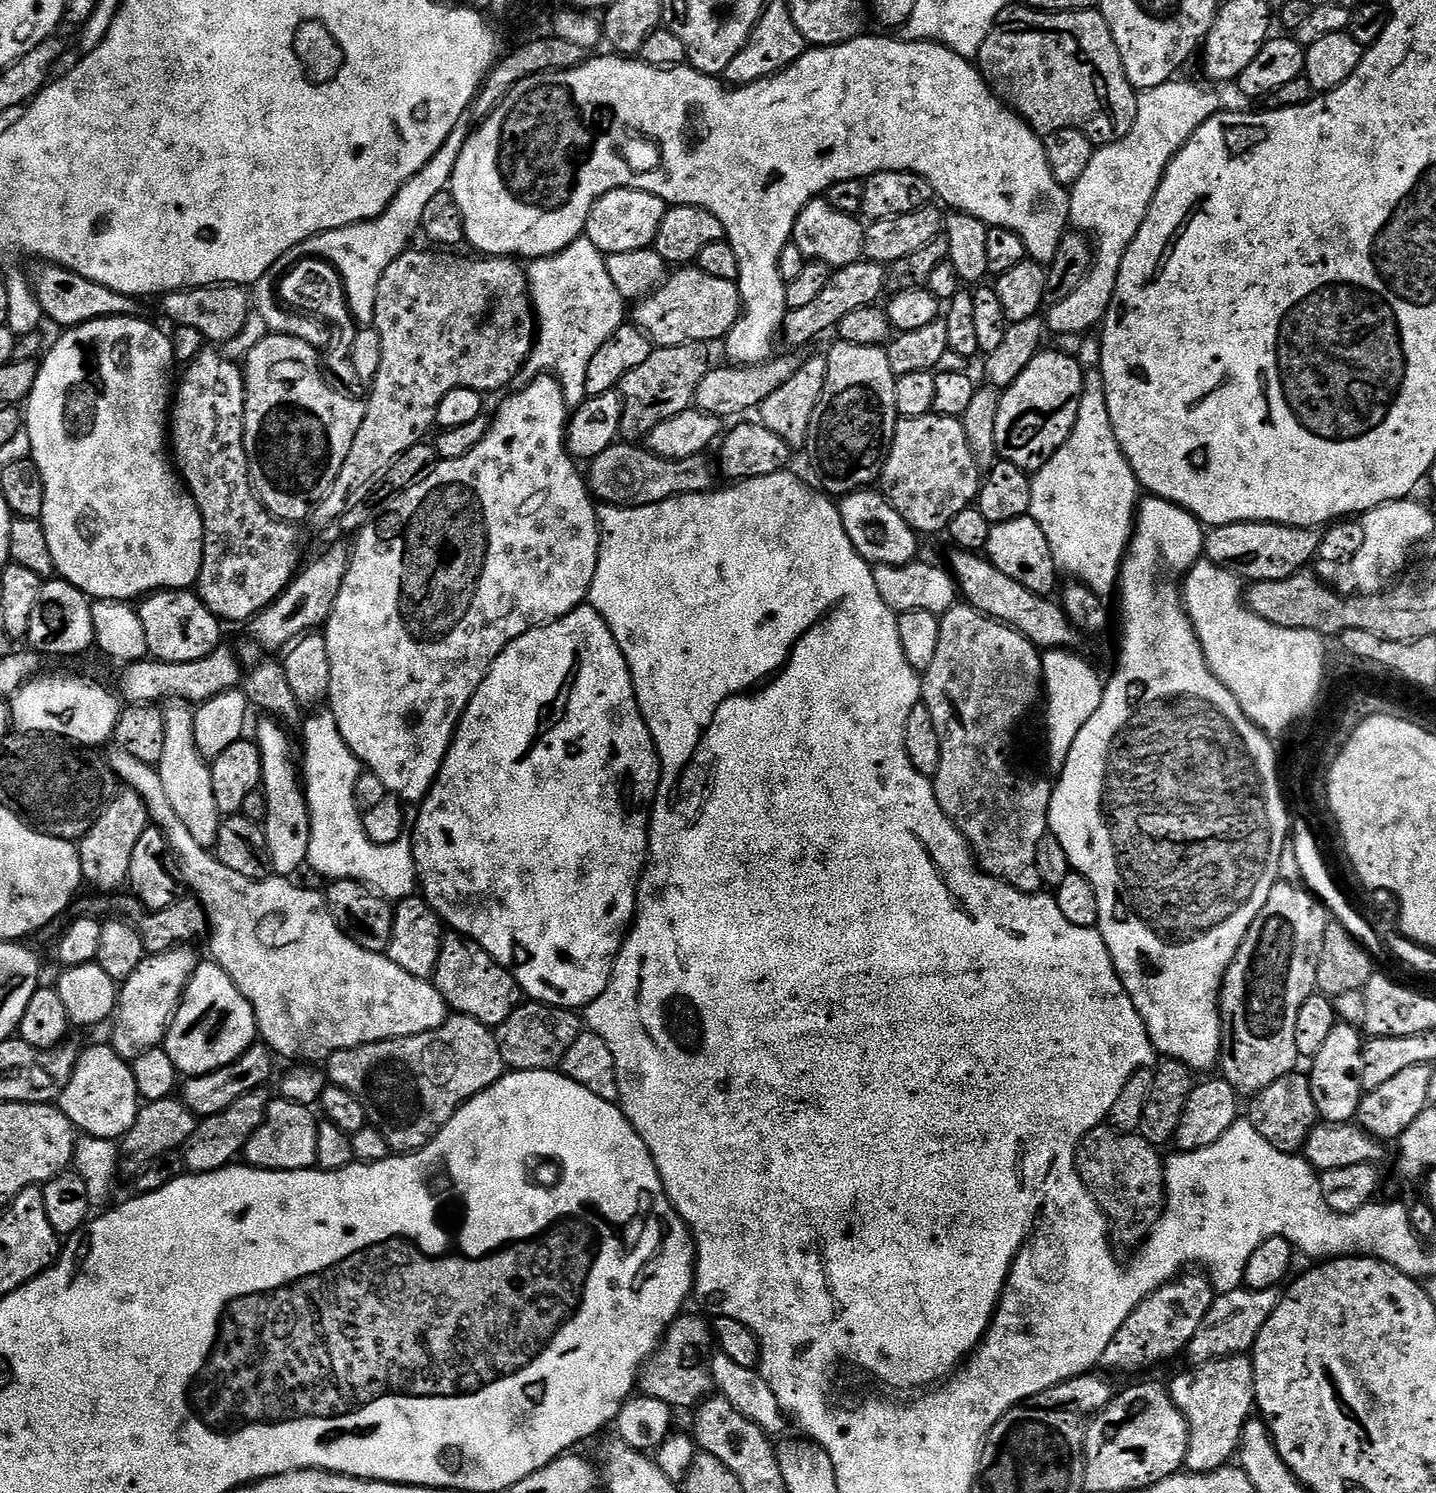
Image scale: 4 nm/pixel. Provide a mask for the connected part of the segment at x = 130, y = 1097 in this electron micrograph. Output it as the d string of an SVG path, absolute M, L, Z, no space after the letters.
M111 1043L85 1047L66 1090L62 1090L58 1107L83 1135L119 1141L134 1126L134 1118L142 1107L131 1063L122 1059Z

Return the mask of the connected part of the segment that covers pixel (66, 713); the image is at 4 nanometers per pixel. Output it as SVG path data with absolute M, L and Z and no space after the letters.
M52 672L49 676L37 675L22 685L10 697L10 711L12 714L11 727L20 734L39 734L53 738L65 736L76 744L85 744L88 748L96 748L113 739L116 735L116 724L120 720L122 700L115 691L108 692L104 684L91 680L88 676L63 676L60 672Z

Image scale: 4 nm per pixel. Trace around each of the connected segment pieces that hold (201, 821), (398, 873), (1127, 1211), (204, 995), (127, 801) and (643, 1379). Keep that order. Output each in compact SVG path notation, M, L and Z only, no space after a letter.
M176 702L163 709L166 722L166 743L162 746L162 762L158 765L163 789L170 798L170 806L174 806L178 818L186 822L186 830L194 834L195 840L206 849L211 849L218 838L218 830L222 817L218 810L218 802L214 802L214 782L209 761L198 750L198 742L194 742L195 711L183 703Z
M316 710L312 717L305 719L302 724L304 728L304 760L302 756L302 787L304 795L308 797L308 817L312 820L312 837L310 838L310 850L308 851L307 867L313 868L320 876L325 876L325 881L333 880L356 880L359 884L366 884L369 888L380 893L385 900L389 902L399 902L405 900L407 896L413 895L417 891L418 881L416 879L416 863L414 862L414 854L412 853L411 839L401 838L397 844L375 844L370 842L370 838L366 838L364 823L362 821L362 813L354 802L354 782L358 782L362 765L360 759L356 757L350 750L350 746L346 746L346 738L342 738L342 730L338 730L338 722L334 722L334 714L330 710Z
M1111 1126L1090 1130L1076 1148L1080 1181L1103 1210L1110 1225L1111 1239L1119 1247L1121 1244L1124 1248L1135 1249L1143 1245L1164 1213L1164 1201L1168 1198L1164 1183L1166 1160L1159 1154L1158 1148L1139 1134L1118 1132Z
M201 962L190 978L188 991L172 1017L162 1045L166 1054L170 1054L170 1062L174 1062L177 1073L191 1078L225 1068L257 1040L256 1015L242 990L234 986L230 974L226 974L220 964Z
M121 790L109 799L108 805L102 810L98 822L90 826L90 830L78 841L80 853L80 875L89 889L100 894L116 894L120 887L128 884L130 874L130 858L134 854L134 845L138 838L146 834L150 826L146 802L137 793Z
M681 1314L677 1316L675 1322L665 1332L660 1347L648 1357L647 1365L638 1377L638 1388L641 1393L653 1396L659 1400L665 1400L676 1410L680 1410L680 1408L695 1409L700 1401L705 1399L714 1388L709 1361L700 1357L700 1352L706 1351L710 1346L713 1347L713 1325L708 1320L707 1322L704 1321L700 1316L688 1315Z

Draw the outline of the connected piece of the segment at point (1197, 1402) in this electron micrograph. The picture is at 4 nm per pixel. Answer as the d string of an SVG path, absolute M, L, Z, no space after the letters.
M1248 1354L1220 1356L1205 1364L1189 1367L1189 1372L1180 1372L1167 1385L1174 1406L1188 1423L1189 1472L1213 1472L1229 1467L1228 1460L1240 1451L1240 1439L1246 1422L1256 1408L1256 1383L1254 1366Z

